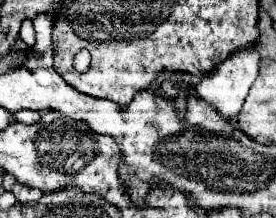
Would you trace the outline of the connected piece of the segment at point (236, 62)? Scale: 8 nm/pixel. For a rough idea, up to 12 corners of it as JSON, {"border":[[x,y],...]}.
{"border":[[256,46],[236,50],[196,84],[234,118],[258,76]]}

